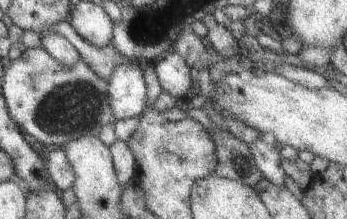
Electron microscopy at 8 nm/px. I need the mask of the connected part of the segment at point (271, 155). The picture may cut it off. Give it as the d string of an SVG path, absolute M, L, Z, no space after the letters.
M258 136L254 142L249 143L247 146L263 180L265 182L269 180L273 184L272 187L285 187L283 182L284 172L279 167L278 146L271 140L265 142L261 136Z

